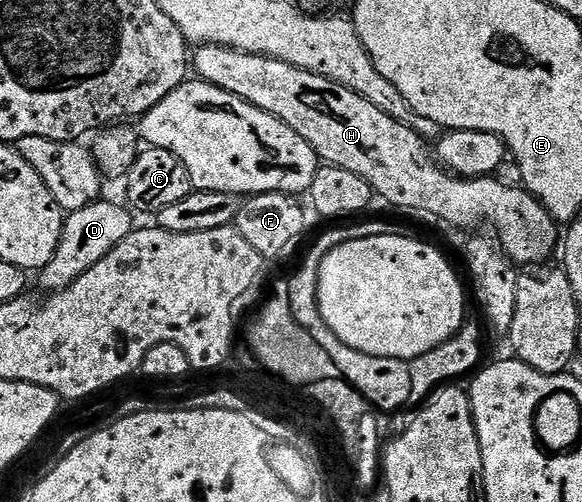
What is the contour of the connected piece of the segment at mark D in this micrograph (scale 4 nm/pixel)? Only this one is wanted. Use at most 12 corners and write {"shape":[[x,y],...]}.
{"shape":[[93,201],[65,214],[56,255],[37,274],[58,293],[129,233],[125,204]]}

